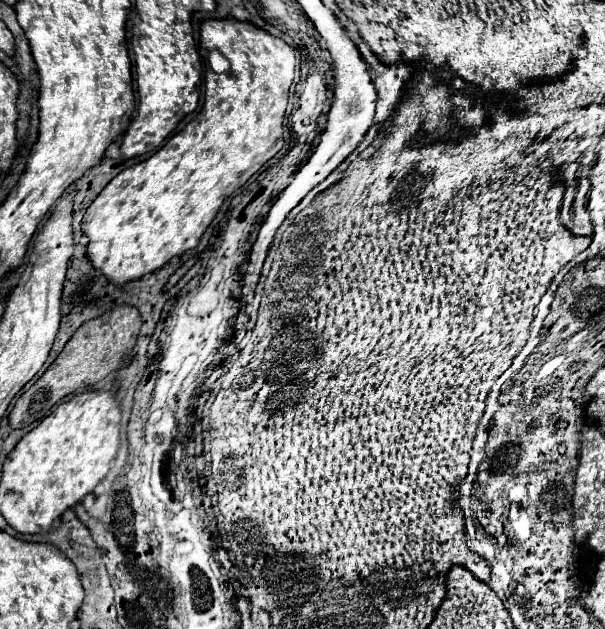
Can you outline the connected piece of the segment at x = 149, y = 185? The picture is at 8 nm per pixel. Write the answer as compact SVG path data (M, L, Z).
M206 20L200 28L200 50L218 50L230 62L230 70L216 74L204 72L206 96L202 112L186 124L186 128L174 134L154 156L122 170L88 206L82 230L88 236L88 260L100 270L112 284L124 286L132 280L152 274L162 268L174 256L196 248L206 228L220 212L226 196L242 188L252 174L256 174L282 146L284 112L288 104L288 92L294 80L294 50L280 38L258 30L250 22L238 20Z

